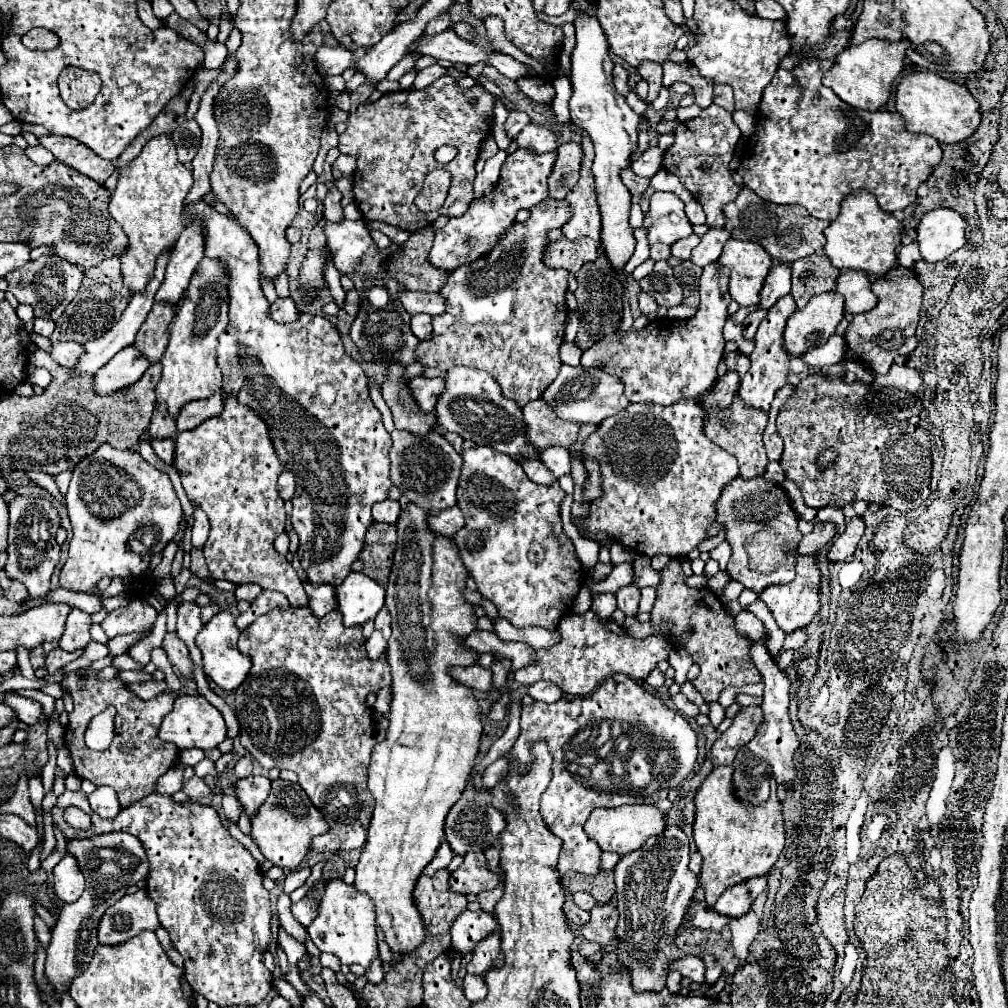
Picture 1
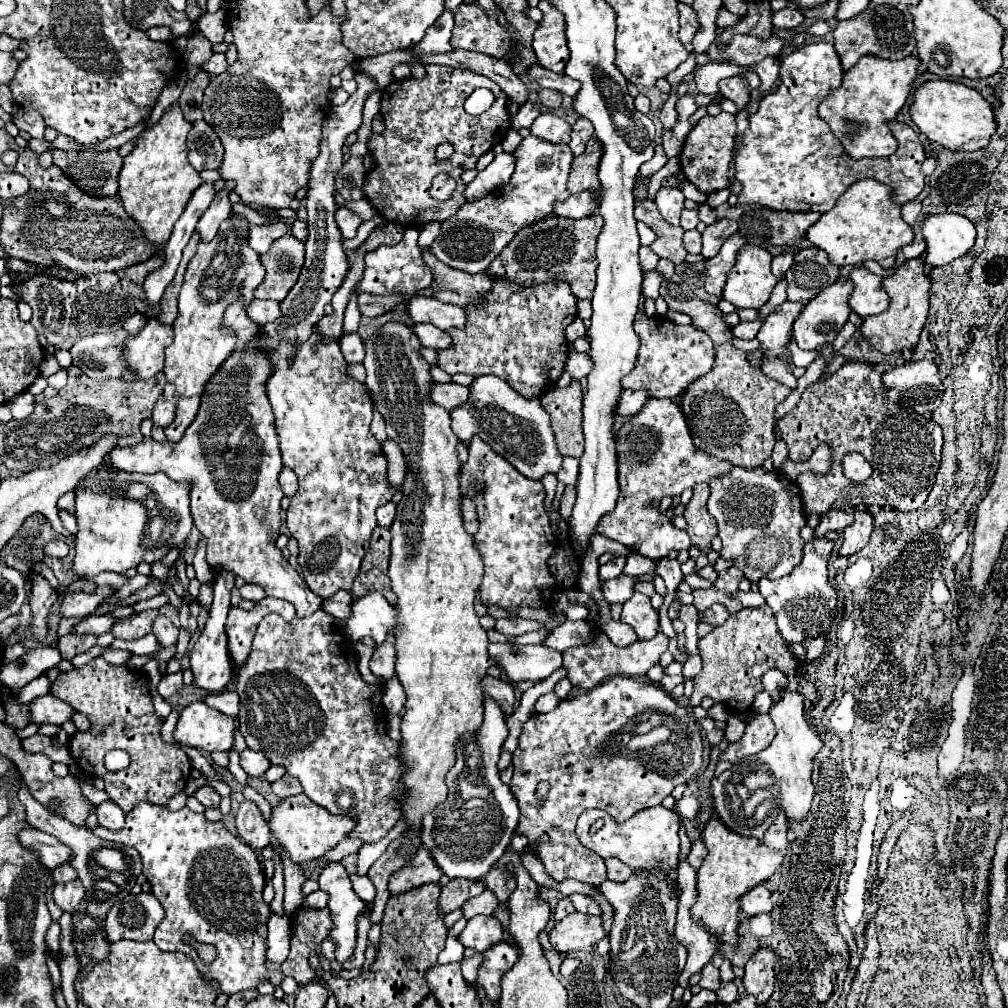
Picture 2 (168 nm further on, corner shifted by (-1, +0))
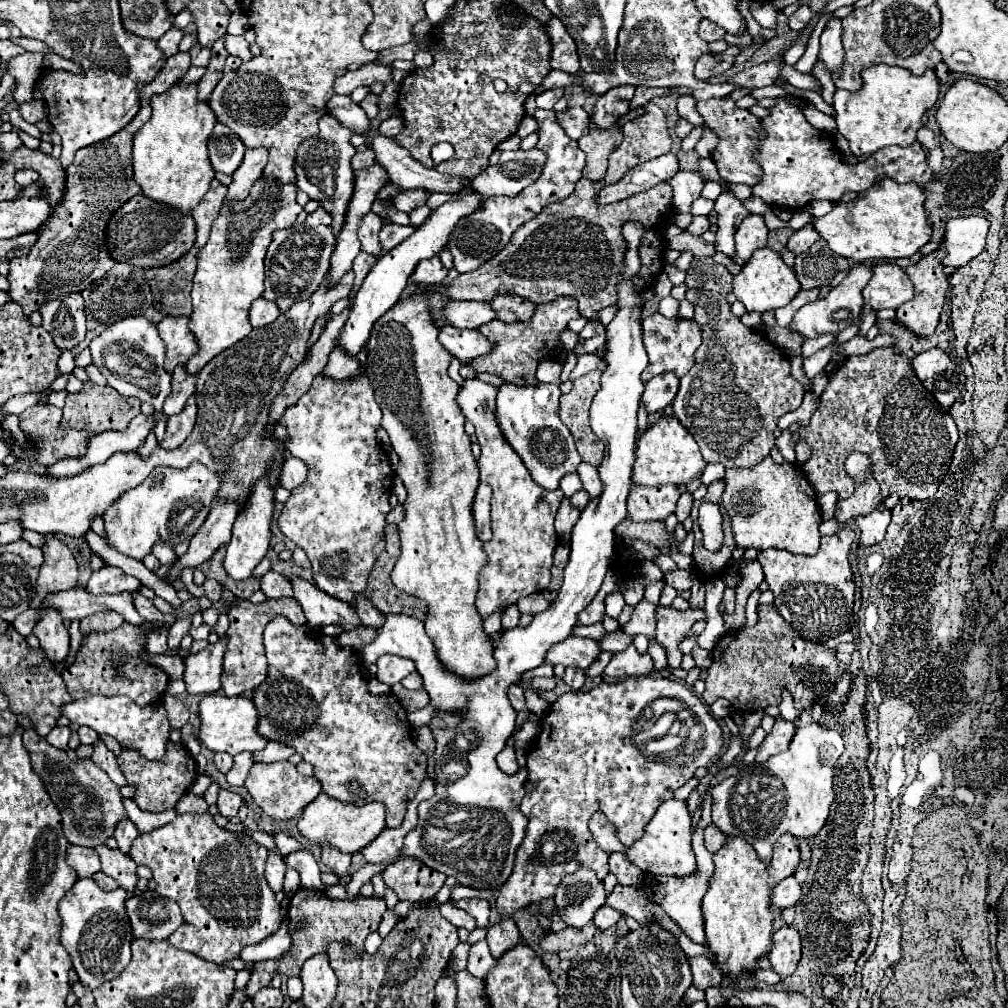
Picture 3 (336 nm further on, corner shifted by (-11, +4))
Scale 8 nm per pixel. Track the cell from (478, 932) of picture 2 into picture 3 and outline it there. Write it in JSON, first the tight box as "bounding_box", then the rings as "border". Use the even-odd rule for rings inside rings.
{"bounding_box":[487,919,521,959],"border":[[[501,919],[497,925],[489,927],[487,931],[487,943],[495,959],[499,959],[509,949],[513,949],[519,941],[521,941],[521,935],[513,919]]]}

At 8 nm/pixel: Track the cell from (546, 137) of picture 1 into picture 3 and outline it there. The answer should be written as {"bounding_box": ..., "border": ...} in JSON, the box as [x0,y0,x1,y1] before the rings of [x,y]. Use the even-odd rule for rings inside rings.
{"bounding_box":[557,107,589,139],"border":[[[571,107],[565,113],[557,113],[559,125],[571,139],[579,139],[589,131],[589,115],[581,107]]]}

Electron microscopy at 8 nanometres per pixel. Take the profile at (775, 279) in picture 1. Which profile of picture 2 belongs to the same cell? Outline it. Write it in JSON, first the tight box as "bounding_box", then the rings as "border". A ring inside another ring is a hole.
{"bounding_box":[773,253,793,281],"border":[[[783,253],[783,255],[773,257],[773,275],[777,277],[777,281],[783,279],[785,271],[789,269],[791,263],[793,263],[793,253]]]}

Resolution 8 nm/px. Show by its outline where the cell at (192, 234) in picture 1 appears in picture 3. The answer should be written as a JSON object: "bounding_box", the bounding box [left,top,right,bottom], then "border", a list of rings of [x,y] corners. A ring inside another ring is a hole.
{"bounding_box":[225,147,267,203],"border":[[[257,147],[257,149],[247,149],[243,163],[239,165],[239,169],[233,173],[233,183],[229,185],[225,203],[233,201],[233,199],[243,199],[249,195],[253,183],[259,179],[259,175],[263,173],[263,167],[267,165],[267,149],[265,147]]]}

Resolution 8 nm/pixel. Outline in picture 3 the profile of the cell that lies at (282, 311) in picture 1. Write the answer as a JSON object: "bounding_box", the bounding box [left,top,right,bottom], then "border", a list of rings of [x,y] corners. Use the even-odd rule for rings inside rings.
{"bounding_box":[249,297,279,329],"border":[[[259,297],[253,305],[251,305],[251,311],[249,311],[249,323],[253,329],[259,329],[259,327],[265,327],[269,325],[271,321],[275,321],[279,317],[279,309],[275,307],[275,303]]]}

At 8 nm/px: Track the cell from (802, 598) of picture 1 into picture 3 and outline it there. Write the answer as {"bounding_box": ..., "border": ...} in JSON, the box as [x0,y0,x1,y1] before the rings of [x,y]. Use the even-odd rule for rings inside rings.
{"bounding_box":[757,527,855,643],"border":[[[849,527],[839,529],[831,537],[821,537],[821,547],[817,555],[791,555],[787,551],[779,549],[765,549],[759,553],[757,561],[763,567],[765,581],[769,583],[769,591],[775,595],[775,607],[781,613],[781,617],[799,633],[803,639],[813,643],[825,643],[827,639],[833,639],[853,625],[853,615],[847,613],[847,609],[853,609],[853,595],[855,595],[855,583],[853,573],[849,565],[849,549],[855,539],[855,531]]]}

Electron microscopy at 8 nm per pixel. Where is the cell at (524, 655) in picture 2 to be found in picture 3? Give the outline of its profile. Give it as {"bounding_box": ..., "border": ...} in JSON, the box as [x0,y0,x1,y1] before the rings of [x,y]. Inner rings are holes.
{"bounding_box":[545,637,601,669],"border":[[[567,637],[563,643],[557,643],[555,647],[551,647],[551,651],[547,651],[547,659],[545,663],[551,665],[573,665],[579,669],[589,669],[589,665],[599,657],[601,647],[597,641],[593,639],[583,639],[583,637]]]}

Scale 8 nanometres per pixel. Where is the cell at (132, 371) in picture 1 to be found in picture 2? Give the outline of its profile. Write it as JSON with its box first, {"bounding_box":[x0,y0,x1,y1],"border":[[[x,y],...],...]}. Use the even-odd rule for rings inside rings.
{"bounding_box":[123,319,173,379],"border":[[[151,319],[147,327],[135,337],[129,339],[123,349],[123,359],[127,361],[127,369],[137,375],[137,379],[149,379],[151,375],[159,373],[163,369],[163,351],[167,345],[173,343],[173,329],[157,323],[157,319]]]}

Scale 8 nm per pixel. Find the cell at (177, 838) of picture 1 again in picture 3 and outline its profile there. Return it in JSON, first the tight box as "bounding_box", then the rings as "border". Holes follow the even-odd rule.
{"bounding_box":[131,813,279,963],"border":[[[209,813],[177,815],[171,823],[147,835],[139,835],[131,849],[131,859],[135,863],[151,867],[153,879],[157,883],[155,893],[165,895],[181,907],[185,923],[169,937],[169,943],[177,949],[195,953],[201,959],[215,963],[225,963],[239,957],[239,951],[245,945],[259,943],[279,929],[279,905],[263,875],[267,855],[269,851],[255,843],[247,833],[217,827]]]}

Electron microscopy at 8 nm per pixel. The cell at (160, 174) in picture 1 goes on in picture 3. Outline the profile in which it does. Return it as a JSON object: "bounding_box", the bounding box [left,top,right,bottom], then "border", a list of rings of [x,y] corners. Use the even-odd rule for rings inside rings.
{"bounding_box":[133,83,217,211],"border":[[[197,83],[171,85],[161,95],[151,97],[151,119],[135,133],[133,139],[133,171],[143,195],[149,199],[179,207],[181,211],[193,211],[195,203],[209,191],[209,183],[215,177],[207,155],[207,139],[217,123],[215,113],[207,101],[197,99]]]}

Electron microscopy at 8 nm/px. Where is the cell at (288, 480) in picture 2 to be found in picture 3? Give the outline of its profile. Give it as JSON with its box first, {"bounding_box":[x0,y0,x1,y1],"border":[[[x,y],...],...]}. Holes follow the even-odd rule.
{"bounding_box":[279,457,307,491],"border":[[[289,457],[283,463],[279,485],[291,491],[293,487],[299,487],[305,479],[307,479],[307,465],[301,459],[297,459],[297,457]]]}

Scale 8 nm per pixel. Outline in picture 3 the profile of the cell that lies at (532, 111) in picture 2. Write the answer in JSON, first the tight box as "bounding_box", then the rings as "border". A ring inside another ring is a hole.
{"bounding_box":[537,89,563,109],"border":[[[549,89],[537,95],[537,107],[539,109],[553,109],[553,105],[563,97],[563,89]]]}

